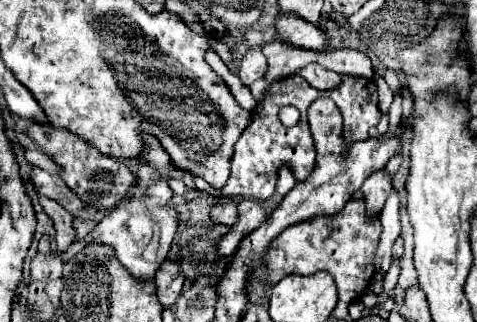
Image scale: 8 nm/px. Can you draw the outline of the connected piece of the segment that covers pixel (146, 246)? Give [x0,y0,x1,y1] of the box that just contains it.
[58,141,177,281]

